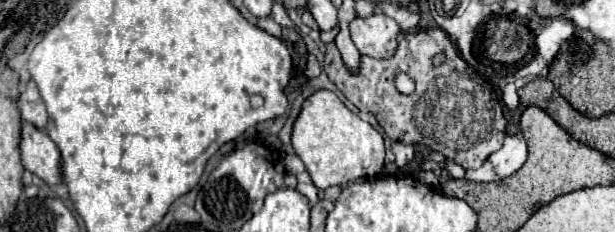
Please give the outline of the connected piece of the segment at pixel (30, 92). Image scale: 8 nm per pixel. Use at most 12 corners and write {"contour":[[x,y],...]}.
{"contour":[[33,81],[17,103],[21,119],[37,129],[47,127],[47,109]]}

